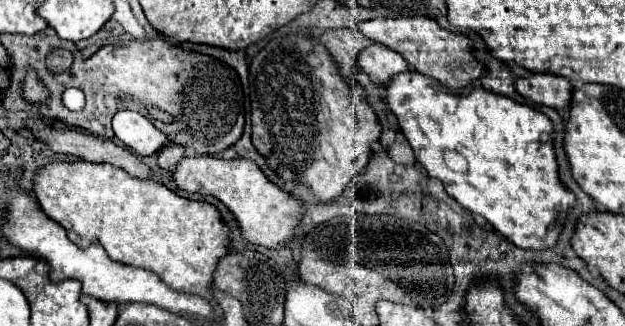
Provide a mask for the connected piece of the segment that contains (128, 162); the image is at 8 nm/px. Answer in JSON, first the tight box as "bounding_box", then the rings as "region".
{"bounding_box":[27,120,151,180],"region":[[[29,120],[27,122],[29,130],[39,136],[49,148],[53,148],[55,152],[61,152],[61,154],[71,154],[71,156],[77,156],[81,160],[89,160],[89,162],[107,162],[107,164],[113,164],[113,166],[119,166],[123,168],[129,176],[133,178],[139,178],[139,180],[149,180],[151,178],[151,168],[141,162],[141,158],[137,158],[131,150],[127,148],[121,148],[119,144],[115,144],[113,140],[107,140],[107,138],[99,138],[99,136],[93,136],[93,134],[87,134],[87,132],[79,132],[79,130],[53,130],[51,126],[47,126],[45,122],[41,120]]]}

